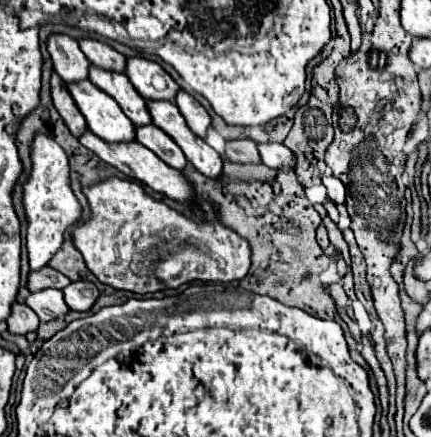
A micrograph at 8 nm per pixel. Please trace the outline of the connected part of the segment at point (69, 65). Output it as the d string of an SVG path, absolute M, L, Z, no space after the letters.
M52 35L48 39L48 53L54 63L54 71L66 81L76 83L88 79L90 61L78 47L78 41L70 39L68 35Z

